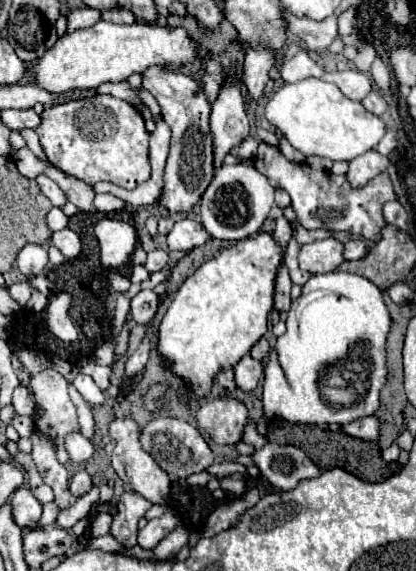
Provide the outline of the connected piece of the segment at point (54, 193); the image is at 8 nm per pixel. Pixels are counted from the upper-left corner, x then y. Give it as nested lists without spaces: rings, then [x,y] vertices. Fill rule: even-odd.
[[[39,176],[37,178],[37,184],[39,184],[39,188],[41,188],[41,192],[55,204],[55,206],[65,206],[65,202],[67,202],[67,198],[65,198],[65,194],[59,190],[59,186],[53,182],[53,180],[49,180],[47,176]]]

